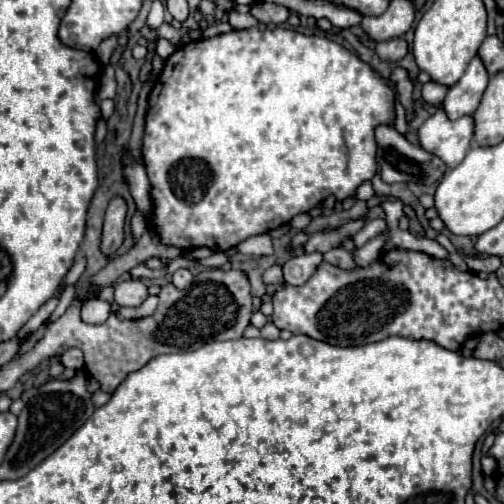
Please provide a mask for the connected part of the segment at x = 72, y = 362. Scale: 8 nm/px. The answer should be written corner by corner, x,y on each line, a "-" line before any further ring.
78,348
66,350
60,360
62,360
64,368
70,368
70,370
80,370
80,368
84,366
84,354
82,354
82,350
78,350

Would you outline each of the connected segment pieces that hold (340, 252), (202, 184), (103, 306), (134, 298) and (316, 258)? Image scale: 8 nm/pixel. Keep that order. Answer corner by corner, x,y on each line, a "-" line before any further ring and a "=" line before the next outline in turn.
332,248
332,250
328,250
328,252
324,254
324,260
330,262
330,264
334,264
334,266
340,266
340,268
344,268
344,270
356,268
356,264
354,264
354,260
352,260
352,254
346,252
344,248
=
248,28
248,30
232,30
228,34
220,34
206,40
190,42
178,48
164,64
160,78
150,92
150,108
146,114
146,132
144,132
144,164
148,170
148,178
152,182
152,198
154,198
154,214
152,226
158,232
160,240
178,248
200,248
208,246
212,250
224,252
232,246
238,246
248,236
264,234
268,230
280,228
290,222
296,214
310,212
328,196
334,196
338,202
354,196
356,188
362,182
374,178
376,164
376,138
374,130
380,124
392,124
396,118
396,96
388,80
384,80
374,68
362,62
356,54
342,48
340,44
322,38
322,36
306,36
290,28
=
94,298
94,300
86,302
86,304
82,304
80,318
86,324
102,324
102,322
106,322
108,316
110,316
110,304
106,300
=
124,280
114,286
114,302
120,306
140,306
148,296
148,288
142,284
142,280
=
314,252
314,254
306,254
306,256
292,256
284,266
284,280
286,284
294,284
294,286
302,286
310,274
314,274
314,266
318,266
322,262
322,254

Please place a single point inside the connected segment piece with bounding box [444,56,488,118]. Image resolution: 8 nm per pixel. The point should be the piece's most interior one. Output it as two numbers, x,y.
463,98

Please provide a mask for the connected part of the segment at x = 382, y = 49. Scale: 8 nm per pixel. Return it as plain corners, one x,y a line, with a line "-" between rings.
392,38
376,44
376,54
386,62
398,62
408,54
408,44
404,38

